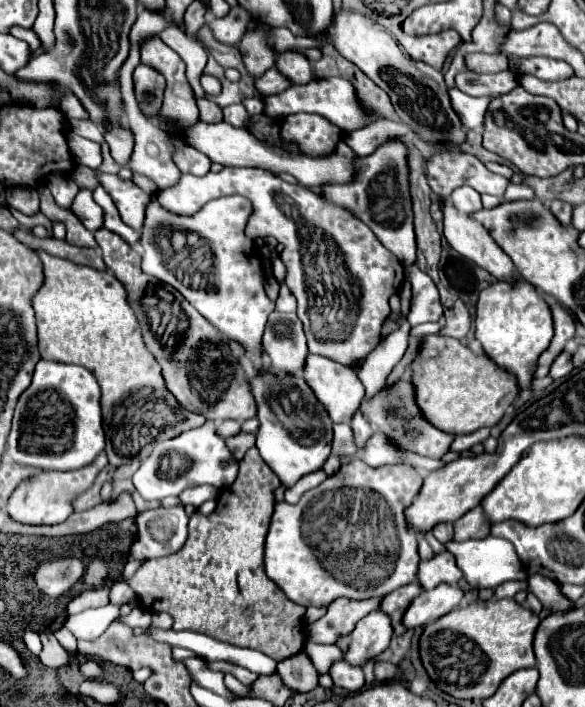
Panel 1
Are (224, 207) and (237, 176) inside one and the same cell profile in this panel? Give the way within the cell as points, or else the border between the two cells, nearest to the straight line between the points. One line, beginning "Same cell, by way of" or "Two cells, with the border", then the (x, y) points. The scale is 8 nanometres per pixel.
Two cells, with the border (197, 212), (206, 203), (214, 199), (235, 194), (243, 195), (250, 199), (253, 203), (253, 211)

